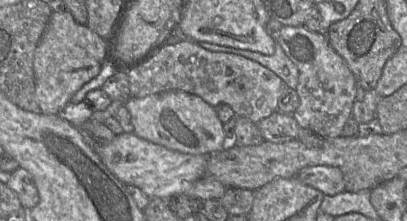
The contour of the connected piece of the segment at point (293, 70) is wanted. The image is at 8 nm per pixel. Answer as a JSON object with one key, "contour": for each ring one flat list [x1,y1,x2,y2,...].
{"contour":[[198,42,198,44,201,47,213,52,236,54,258,62,259,64,273,71,286,83,288,87,295,89,298,85,299,70,285,54,278,42,275,43,275,51,273,55,264,55,259,52,231,48,209,42]]}

